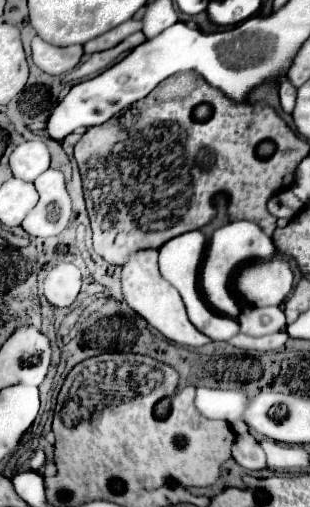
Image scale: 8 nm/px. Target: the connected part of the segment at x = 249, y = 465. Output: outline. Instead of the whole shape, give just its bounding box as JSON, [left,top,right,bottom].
[233,434,265,470]

